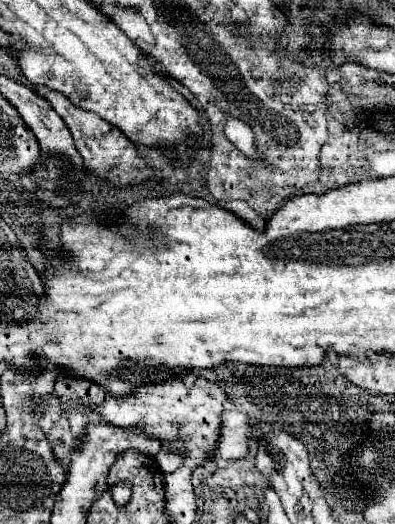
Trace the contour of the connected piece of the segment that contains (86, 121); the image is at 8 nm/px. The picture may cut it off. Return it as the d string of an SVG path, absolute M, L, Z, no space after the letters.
M36 87L36 91L50 101L50 105L54 107L54 111L64 119L66 127L72 133L74 143L78 145L78 153L84 157L84 165L92 171L96 171L100 177L108 177L114 185L126 185L126 183L140 183L148 177L152 177L152 169L146 167L146 163L136 155L134 145L128 141L128 137L114 125L110 125L108 121L104 121L102 117L90 113L90 111L82 111L78 107L74 107L62 93L52 91L48 87Z

